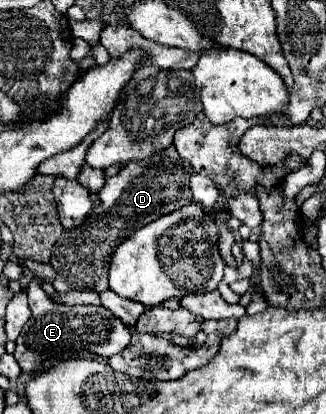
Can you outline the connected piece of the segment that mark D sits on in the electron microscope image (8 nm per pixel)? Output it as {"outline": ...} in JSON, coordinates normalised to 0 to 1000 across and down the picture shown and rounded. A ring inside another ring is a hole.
{"outline":[[[518,353],[451,386],[383,396],[365,411],[365,420],[328,430],[322,449],[298,469],[310,493],[267,522],[255,541],[199,556],[156,609],[150,638],[169,652],[163,676],[169,700],[175,705],[328,700],[334,696],[328,657],[359,594],[377,589],[414,556],[439,551],[445,541],[494,527],[500,517],[518,517],[543,502],[586,493],[592,483],[580,454],[586,420],[592,420],[586,396],[574,396],[574,386],[561,386],[543,372],[537,353]]]}

